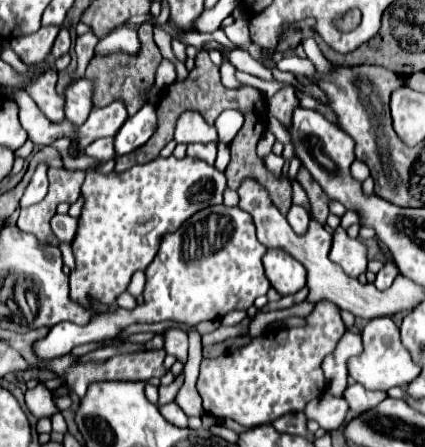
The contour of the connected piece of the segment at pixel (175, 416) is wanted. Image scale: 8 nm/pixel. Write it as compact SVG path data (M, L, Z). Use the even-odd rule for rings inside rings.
M173 401L173 403L167 403L167 405L161 405L159 407L159 413L175 427L187 427L187 415L183 413L183 409Z

